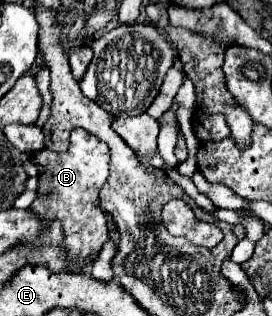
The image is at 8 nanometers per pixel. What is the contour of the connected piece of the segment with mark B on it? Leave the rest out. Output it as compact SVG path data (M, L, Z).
M76 128L70 134L68 152L56 154L52 150L40 150L36 154L32 152L30 160L38 164L36 200L32 202L30 212L38 214L44 228L48 228L50 222L62 224L62 230L64 230L62 244L64 244L64 250L68 252L68 268L72 272L82 272L82 270L86 272L88 268L92 268L94 258L100 254L102 244L108 238L106 218L98 198L100 188L108 178L108 160L110 160L108 146L100 138L92 136L90 132Z

